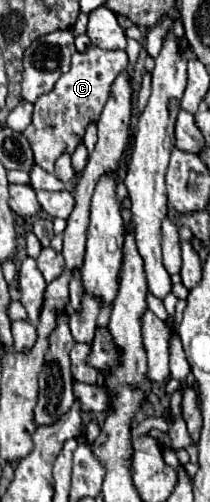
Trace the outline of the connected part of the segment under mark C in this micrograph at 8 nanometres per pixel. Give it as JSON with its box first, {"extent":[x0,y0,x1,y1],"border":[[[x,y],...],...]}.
{"extent":[22,45,128,173],"border":[[[90,45],[88,51],[76,51],[72,55],[70,71],[58,79],[50,93],[38,97],[38,101],[34,103],[32,123],[22,131],[34,151],[36,165],[52,173],[54,161],[60,155],[70,155],[78,145],[82,145],[88,123],[98,123],[98,115],[102,113],[106,99],[110,97],[110,87],[114,79],[124,71],[128,71],[128,55],[120,49],[106,51],[96,45]]]}

